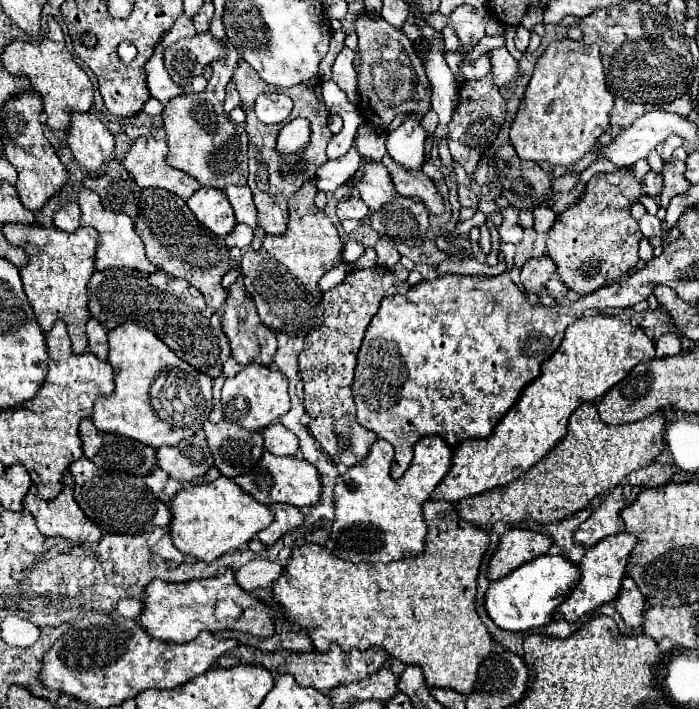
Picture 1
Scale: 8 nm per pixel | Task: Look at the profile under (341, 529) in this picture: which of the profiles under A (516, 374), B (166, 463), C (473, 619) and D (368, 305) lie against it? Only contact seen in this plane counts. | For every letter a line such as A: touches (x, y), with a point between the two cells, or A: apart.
A: touches (413, 452)
B: apart
C: touches (393, 559)
D: touches (366, 454)

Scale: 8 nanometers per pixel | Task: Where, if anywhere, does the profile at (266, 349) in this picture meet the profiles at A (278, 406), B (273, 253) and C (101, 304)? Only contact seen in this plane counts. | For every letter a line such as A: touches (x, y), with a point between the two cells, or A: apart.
A: touches (259, 363)
B: touches (256, 306)
C: touches (226, 337)

